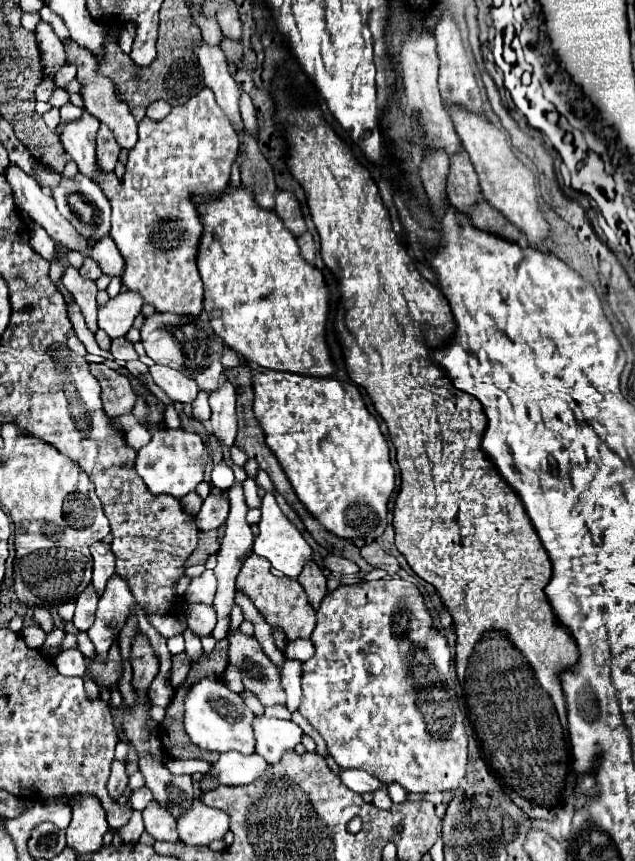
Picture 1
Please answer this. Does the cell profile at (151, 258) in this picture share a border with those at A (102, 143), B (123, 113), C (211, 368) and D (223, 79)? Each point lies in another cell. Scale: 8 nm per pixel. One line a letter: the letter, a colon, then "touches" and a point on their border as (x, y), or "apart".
A: touches (95, 154)
B: touches (93, 115)
C: touches (177, 313)
D: touches (223, 111)

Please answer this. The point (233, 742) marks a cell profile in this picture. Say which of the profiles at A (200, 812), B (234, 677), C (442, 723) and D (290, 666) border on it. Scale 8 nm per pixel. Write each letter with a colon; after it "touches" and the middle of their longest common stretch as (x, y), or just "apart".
A: apart
B: touches (229, 688)
C: apart
D: apart

